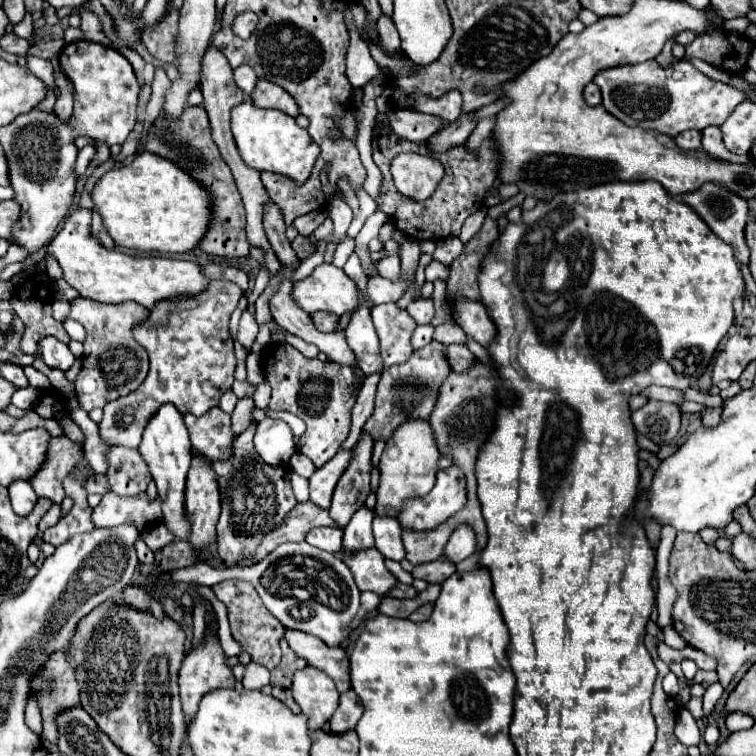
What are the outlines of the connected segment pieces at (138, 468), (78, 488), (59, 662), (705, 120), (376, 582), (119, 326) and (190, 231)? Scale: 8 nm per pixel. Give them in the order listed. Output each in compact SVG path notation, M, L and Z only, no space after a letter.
M109 447L105 451L105 459L111 491L115 491L117 495L137 495L147 489L151 473L145 461L141 461L137 449Z
M65 477L63 485L65 485L65 493L73 499L74 504L65 517L43 532L42 540L51 543L53 547L63 545L75 533L91 533L95 529L91 521L91 507L87 505L87 493L83 489L83 481L73 481L71 477Z
M65 649L57 651L49 657L49 665L41 673L37 673L37 681L33 681L33 693L39 693L41 715L43 715L43 735L47 741L57 741L57 725L55 715L61 709L79 705L79 685L75 681L73 669L65 661Z
M651 59L637 65L613 67L601 71L593 83L597 83L603 93L603 107L619 121L629 127L653 129L669 137L689 129L703 131L709 125L723 125L741 101L751 99L745 91L729 83L709 79L687 61L661 67L655 59Z
M375 547L359 551L341 549L337 555L351 569L359 591L373 591L383 597L397 583L395 575L385 567L383 555Z
M77 297L69 301L69 305L71 309L67 319L79 321L87 329L87 339L83 343L83 369L75 381L75 393L79 397L81 409L91 411L135 391L147 377L149 361L145 349L133 339L131 329L135 323L143 321L149 311L143 305L137 305L135 301L105 305L87 297Z
M143 151L139 153L131 165L123 165L119 169L107 171L91 191L93 211L97 211L103 219L103 227L115 241L115 245L125 249L135 249L141 253L163 251L163 253L183 253L197 247L197 241L205 235L205 225L209 225L209 195L197 185L187 173L181 173L177 165Z

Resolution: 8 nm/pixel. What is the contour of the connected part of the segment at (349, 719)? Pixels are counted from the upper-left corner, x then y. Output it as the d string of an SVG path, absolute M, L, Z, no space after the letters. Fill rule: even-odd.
M349 689L349 691L341 693L339 707L337 707L335 715L331 717L331 729L335 733L343 733L345 729L355 729L361 715L363 715L363 705L361 705L357 693L353 689Z

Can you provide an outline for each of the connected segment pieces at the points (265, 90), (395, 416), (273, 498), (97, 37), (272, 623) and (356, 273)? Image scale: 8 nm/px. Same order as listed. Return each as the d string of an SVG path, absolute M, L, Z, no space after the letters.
M259 79L257 81L257 87L255 91L251 93L251 99L257 107L269 107L269 109L279 109L291 117L297 117L299 111L297 111L297 103L293 101L293 97L281 89L279 85L275 83L269 83L265 79Z
M431 341L431 345L413 351L409 361L387 367L381 375L381 381L377 385L377 397L375 397L375 411L365 423L363 431L373 437L373 441L389 441L395 433L395 429L409 421L409 419L429 419L433 413L433 407L437 403L439 387L443 381L453 373L449 359L445 355L445 345L439 341Z
M251 423L233 441L229 459L213 461L221 493L221 517L217 523L217 555L225 567L235 567L243 559L251 559L263 537L275 529L285 515L297 505L291 491L291 471L287 467L271 467L257 455L253 447L257 423Z
M81 7L81 31L83 31L83 39L105 43L105 35L101 31L97 15L91 13L87 7Z
M233 581L233 583L217 583L213 585L213 593L217 595L217 599L221 599L227 605L227 613L229 613L229 623L231 623L231 631L233 637L243 645L243 651L247 651L251 655L251 661L267 667L269 671L275 669L281 663L281 647L279 641L285 633L285 627L281 625L281 621L277 621L263 605L259 593L253 589L253 585L243 583L243 581Z
M352 253L350 255L349 259L343 267L343 270L351 279L353 279L353 281L355 281L358 288L361 289L361 292L363 293L363 296L365 297L368 305L372 306L371 300L367 295L368 278L361 267L361 263L356 253Z

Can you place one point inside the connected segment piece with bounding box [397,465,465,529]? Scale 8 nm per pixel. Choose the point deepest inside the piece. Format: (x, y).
(448, 496)

